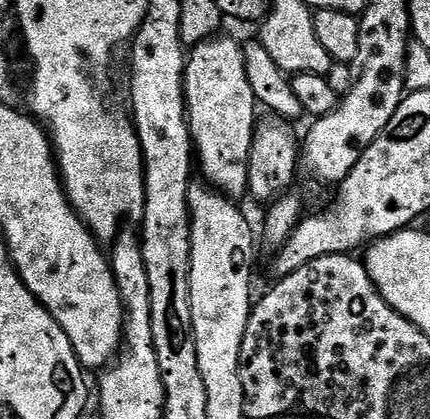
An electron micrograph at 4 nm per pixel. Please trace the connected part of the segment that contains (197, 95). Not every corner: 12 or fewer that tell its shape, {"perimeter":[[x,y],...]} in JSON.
{"perimeter":[[234,38],[186,60],[186,116],[207,183],[246,198],[256,103]]}

